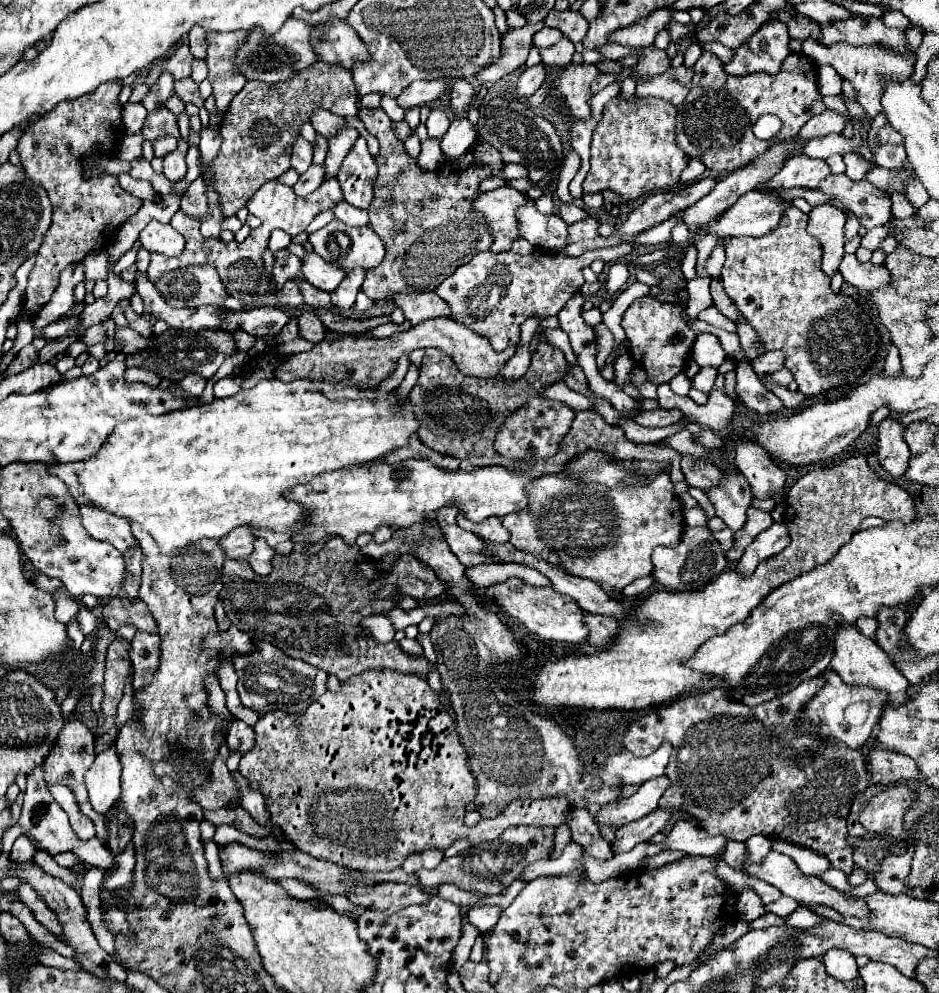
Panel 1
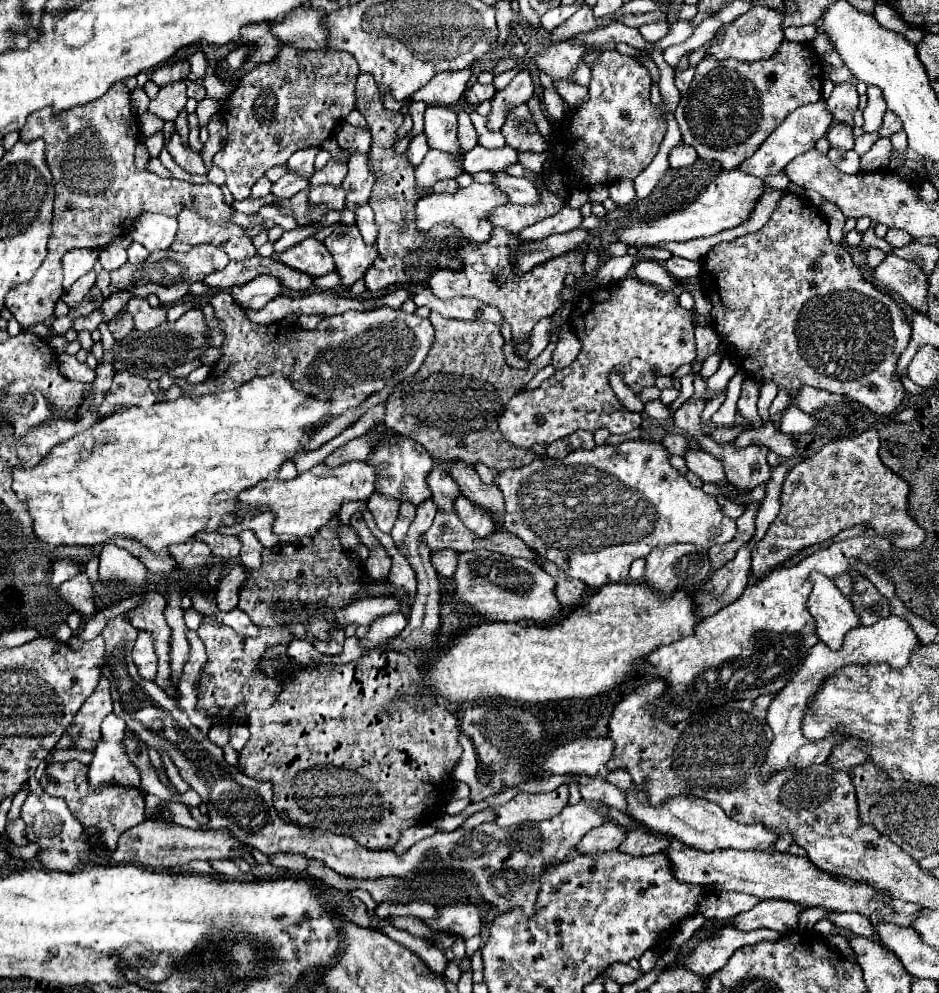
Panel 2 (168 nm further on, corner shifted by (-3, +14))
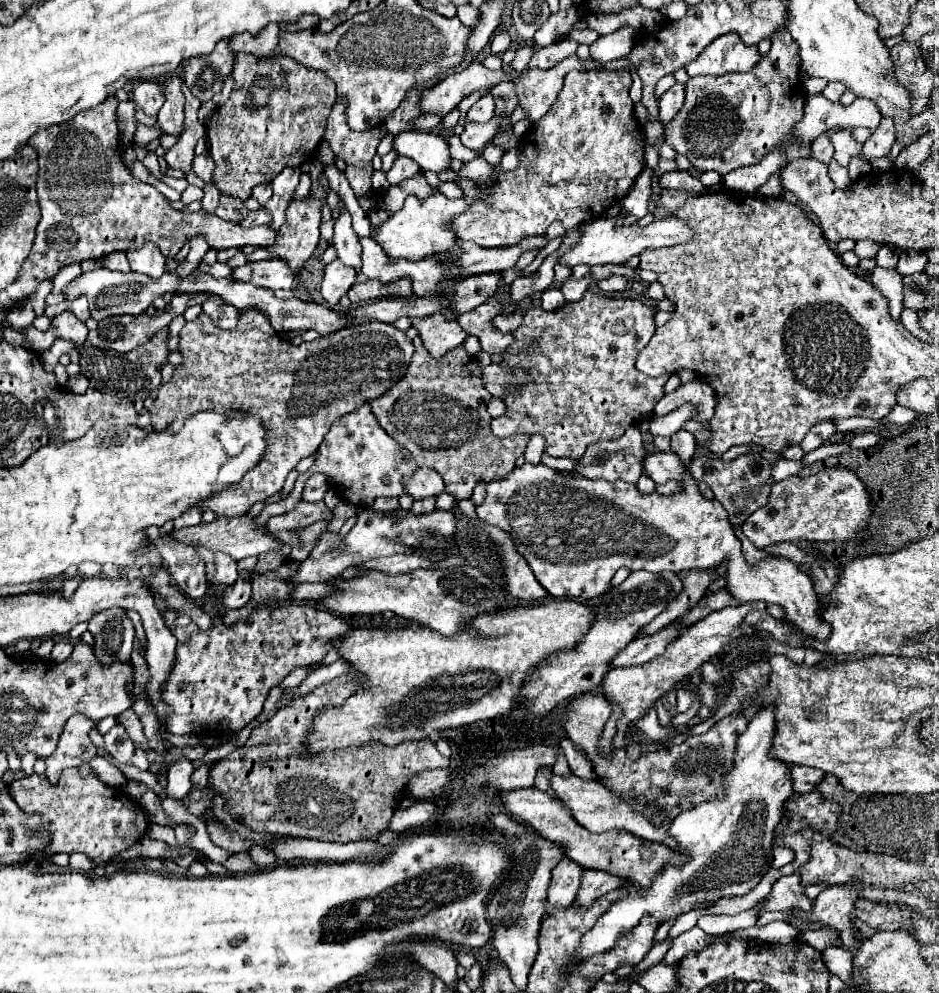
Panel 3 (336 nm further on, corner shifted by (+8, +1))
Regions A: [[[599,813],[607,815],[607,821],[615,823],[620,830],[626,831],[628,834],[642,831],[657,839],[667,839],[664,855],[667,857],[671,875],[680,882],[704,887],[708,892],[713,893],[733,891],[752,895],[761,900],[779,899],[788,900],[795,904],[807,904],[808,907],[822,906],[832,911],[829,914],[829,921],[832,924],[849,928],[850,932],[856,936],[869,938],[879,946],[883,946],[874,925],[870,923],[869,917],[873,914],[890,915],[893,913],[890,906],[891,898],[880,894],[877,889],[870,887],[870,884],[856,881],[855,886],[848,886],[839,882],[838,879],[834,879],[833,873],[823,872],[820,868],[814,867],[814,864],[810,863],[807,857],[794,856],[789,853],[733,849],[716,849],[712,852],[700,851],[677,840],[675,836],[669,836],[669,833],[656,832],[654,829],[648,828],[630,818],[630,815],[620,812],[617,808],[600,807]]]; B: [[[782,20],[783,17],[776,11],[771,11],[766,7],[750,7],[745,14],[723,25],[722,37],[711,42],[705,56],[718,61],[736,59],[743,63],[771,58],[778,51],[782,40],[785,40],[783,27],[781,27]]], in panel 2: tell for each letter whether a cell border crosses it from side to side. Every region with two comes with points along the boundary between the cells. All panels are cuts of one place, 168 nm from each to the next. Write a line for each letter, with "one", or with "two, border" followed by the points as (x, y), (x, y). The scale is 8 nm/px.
A: two, border (832, 912), (856, 912), (868, 917)
B: one

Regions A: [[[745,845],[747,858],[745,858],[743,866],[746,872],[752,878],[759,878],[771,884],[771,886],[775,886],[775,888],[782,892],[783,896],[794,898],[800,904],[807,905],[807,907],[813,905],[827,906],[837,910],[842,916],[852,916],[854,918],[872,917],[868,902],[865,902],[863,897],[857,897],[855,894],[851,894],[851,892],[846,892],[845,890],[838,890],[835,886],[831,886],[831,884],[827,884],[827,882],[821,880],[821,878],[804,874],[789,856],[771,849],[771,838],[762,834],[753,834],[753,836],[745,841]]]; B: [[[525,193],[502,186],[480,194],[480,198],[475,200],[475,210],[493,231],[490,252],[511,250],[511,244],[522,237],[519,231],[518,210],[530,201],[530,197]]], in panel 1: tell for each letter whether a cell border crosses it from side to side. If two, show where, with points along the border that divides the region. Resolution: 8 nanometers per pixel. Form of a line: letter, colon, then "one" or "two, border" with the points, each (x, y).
A: two, border (771, 849), (758, 864), (747, 858)
B: one

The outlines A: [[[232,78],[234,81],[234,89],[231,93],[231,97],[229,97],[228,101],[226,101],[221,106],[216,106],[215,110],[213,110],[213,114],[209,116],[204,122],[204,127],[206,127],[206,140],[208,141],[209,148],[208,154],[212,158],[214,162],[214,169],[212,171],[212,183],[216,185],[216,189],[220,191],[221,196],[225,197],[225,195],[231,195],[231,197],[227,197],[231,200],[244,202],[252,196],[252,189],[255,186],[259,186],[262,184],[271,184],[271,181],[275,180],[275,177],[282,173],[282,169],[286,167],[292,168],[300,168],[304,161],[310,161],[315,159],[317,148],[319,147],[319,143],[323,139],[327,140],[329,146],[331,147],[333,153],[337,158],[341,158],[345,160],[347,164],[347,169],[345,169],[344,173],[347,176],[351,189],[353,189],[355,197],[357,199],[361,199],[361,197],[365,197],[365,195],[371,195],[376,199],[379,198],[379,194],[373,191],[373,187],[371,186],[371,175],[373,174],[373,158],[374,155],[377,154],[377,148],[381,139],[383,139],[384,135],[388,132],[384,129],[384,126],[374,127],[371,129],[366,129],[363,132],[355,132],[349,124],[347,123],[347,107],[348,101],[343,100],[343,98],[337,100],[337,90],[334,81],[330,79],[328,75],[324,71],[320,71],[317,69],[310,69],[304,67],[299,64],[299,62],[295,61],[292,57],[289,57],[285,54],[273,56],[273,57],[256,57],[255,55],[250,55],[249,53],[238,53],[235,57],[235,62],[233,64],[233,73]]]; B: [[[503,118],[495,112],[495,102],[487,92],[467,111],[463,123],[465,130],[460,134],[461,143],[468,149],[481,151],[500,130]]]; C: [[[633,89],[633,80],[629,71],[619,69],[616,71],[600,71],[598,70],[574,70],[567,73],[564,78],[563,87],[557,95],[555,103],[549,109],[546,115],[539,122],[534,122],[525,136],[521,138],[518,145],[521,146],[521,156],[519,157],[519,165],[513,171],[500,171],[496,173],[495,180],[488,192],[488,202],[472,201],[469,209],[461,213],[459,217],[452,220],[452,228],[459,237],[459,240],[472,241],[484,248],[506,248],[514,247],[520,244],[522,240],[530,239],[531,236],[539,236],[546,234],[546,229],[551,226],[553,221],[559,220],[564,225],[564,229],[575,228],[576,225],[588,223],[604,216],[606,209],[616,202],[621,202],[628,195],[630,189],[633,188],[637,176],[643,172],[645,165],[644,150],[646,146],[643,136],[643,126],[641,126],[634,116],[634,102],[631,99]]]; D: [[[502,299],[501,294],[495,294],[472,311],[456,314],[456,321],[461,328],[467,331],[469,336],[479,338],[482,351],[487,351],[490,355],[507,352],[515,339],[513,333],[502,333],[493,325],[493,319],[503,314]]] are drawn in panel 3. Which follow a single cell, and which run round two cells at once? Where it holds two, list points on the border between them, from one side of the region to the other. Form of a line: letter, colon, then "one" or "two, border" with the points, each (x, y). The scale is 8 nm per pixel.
A: two, border (336, 99), (326, 119), (324, 138)
B: two, border (496, 112), (485, 122), (465, 122)
C: one
D: one

